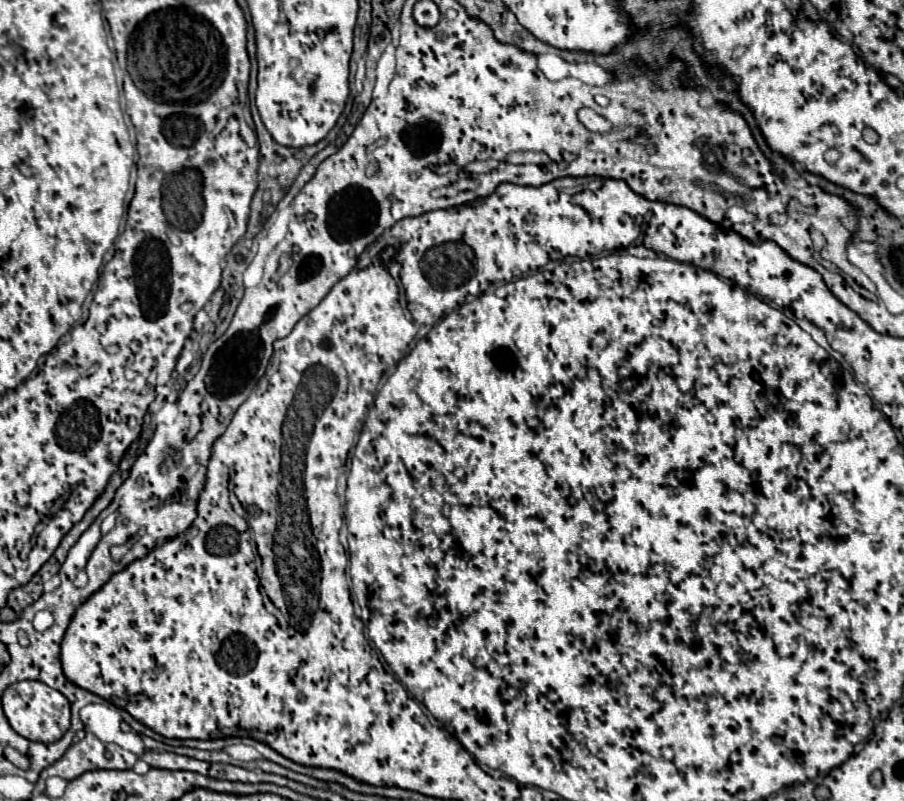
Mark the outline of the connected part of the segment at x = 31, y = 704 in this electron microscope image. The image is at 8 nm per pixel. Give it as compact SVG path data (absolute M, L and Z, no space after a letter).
M24 680L12 684L2 696L2 706L10 726L20 736L34 742L56 742L70 728L70 702L58 690L46 686L44 682Z

